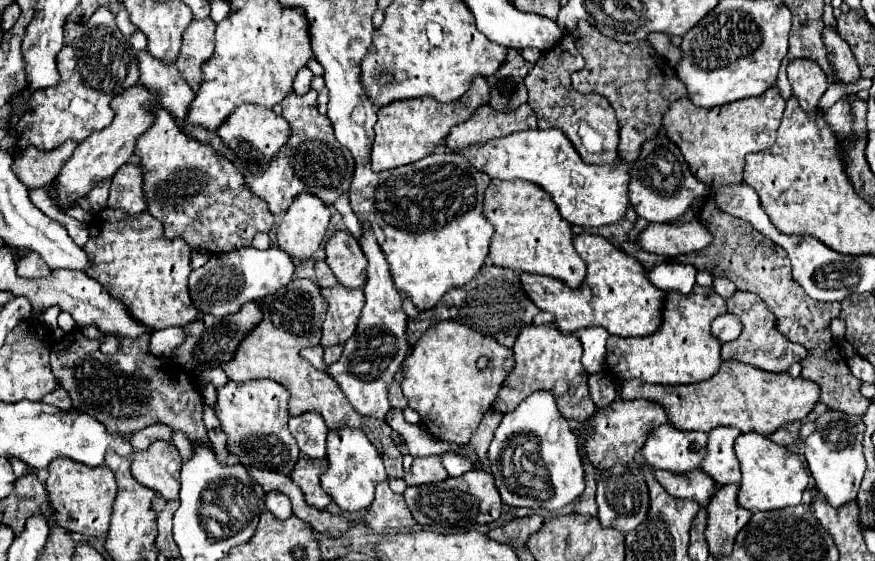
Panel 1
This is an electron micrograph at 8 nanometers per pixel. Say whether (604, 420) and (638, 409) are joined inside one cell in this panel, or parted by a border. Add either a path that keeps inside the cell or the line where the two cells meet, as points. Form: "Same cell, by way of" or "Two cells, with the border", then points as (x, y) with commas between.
Same cell, by way of (602, 418), (610, 414)

